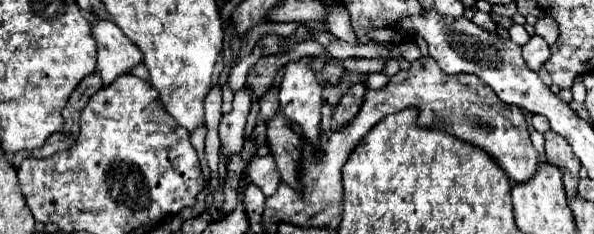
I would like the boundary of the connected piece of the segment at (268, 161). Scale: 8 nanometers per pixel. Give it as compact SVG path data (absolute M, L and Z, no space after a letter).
M271 153L269 155L251 155L251 159L247 161L247 167L243 169L243 173L239 177L237 193L243 195L249 183L257 185L266 197L275 194L281 183L281 177L277 173L277 165L275 165L275 159Z

